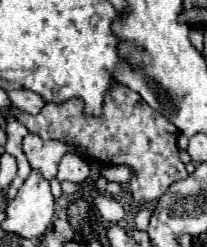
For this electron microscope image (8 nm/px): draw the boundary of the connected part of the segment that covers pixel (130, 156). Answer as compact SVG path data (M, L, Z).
M117 85L117 97L107 97L99 117L87 117L83 115L79 101L67 101L67 105L47 103L37 115L19 113L19 121L41 139L57 139L83 147L83 151L101 165L133 167L137 175L129 185L131 195L139 205L159 199L175 181L187 177L187 169L181 163L177 149L179 129L125 85Z

